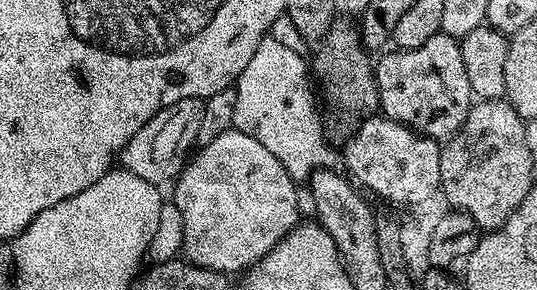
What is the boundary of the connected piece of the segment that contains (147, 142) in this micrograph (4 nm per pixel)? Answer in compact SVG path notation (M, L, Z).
M180 99L162 107L121 150L120 166L135 173L135 177L143 177L143 181L154 185L162 185L161 183L167 182L168 179L169 182L176 180L181 170L187 166L187 160L197 143L199 125L203 122L204 104L205 99Z

